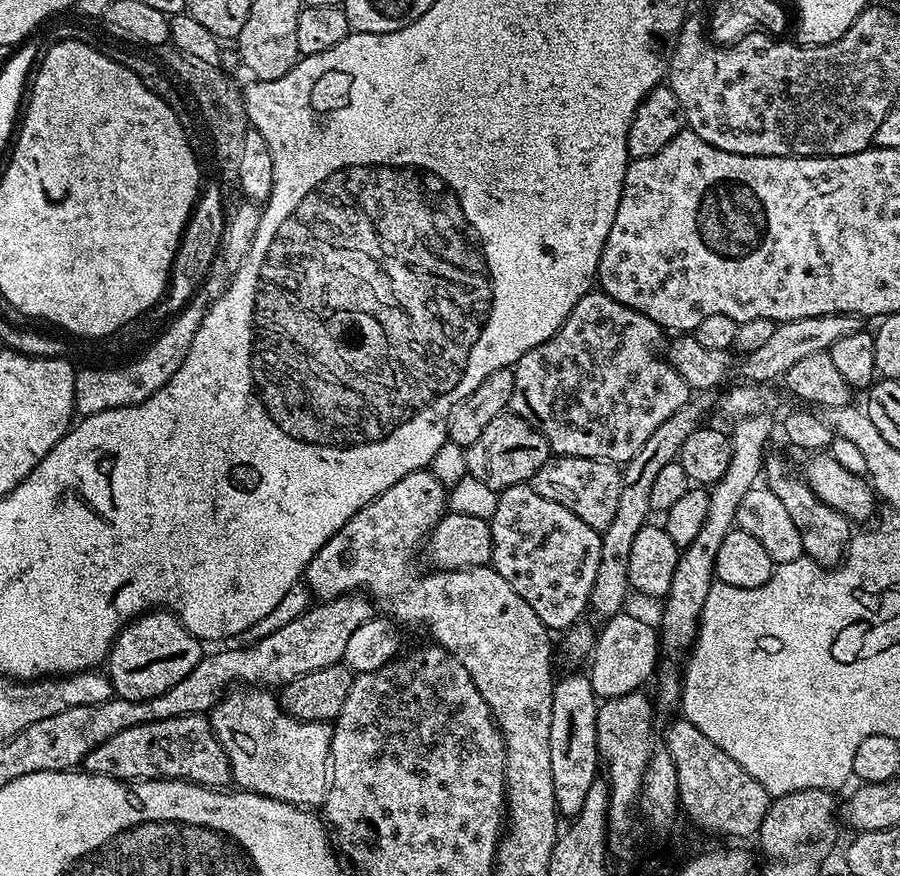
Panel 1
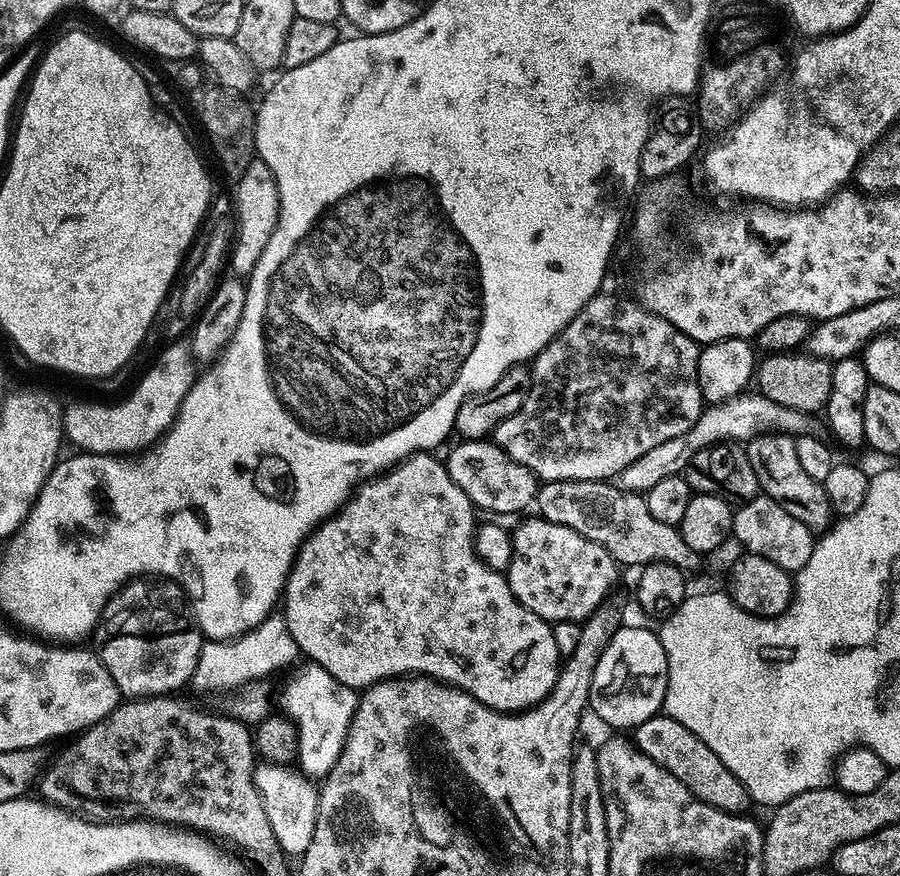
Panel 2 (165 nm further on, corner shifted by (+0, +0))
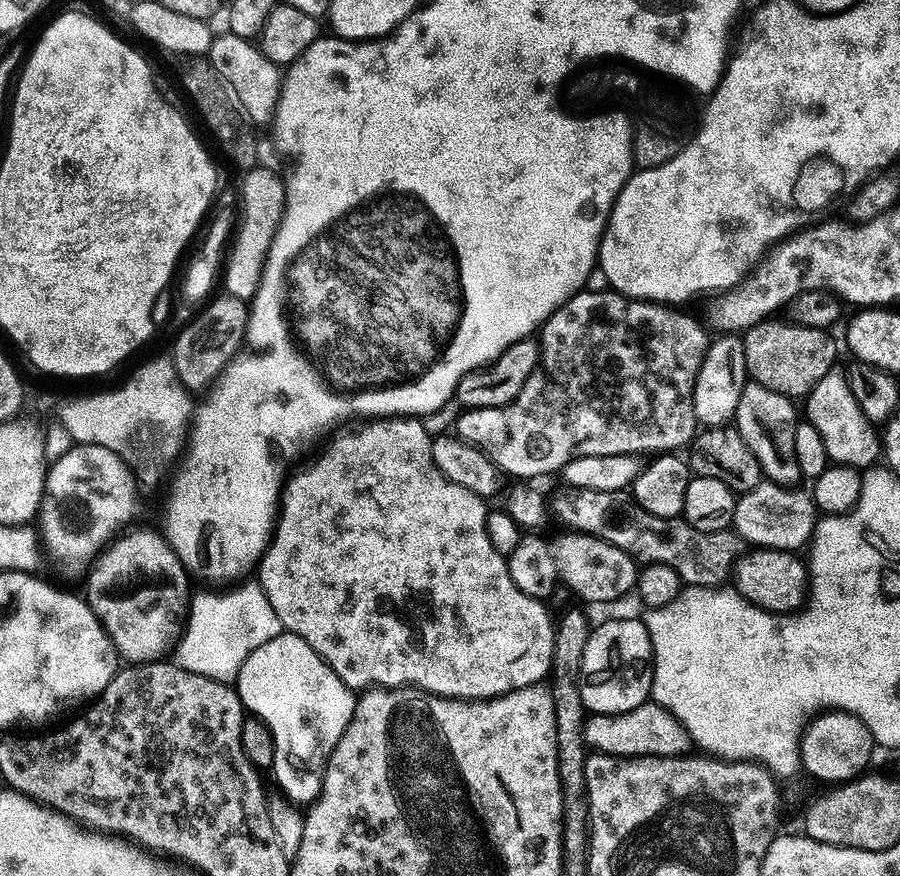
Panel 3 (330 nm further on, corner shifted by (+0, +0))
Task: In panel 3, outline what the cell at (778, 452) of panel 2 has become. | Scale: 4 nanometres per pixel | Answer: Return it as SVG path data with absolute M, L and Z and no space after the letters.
M749 379L742 390L742 398L738 398L738 410L734 417L734 426L750 442L765 432L770 443L776 447L776 452L759 453L760 467L763 475L772 482L792 482L788 480L797 479L800 476L800 467L796 465L794 446L792 445L792 428L789 426L797 423L796 408L793 397L784 395L759 380Z

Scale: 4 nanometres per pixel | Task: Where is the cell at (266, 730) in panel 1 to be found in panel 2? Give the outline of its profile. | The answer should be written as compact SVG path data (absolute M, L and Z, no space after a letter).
M261 762L254 768L256 789L262 798L262 806L266 810L266 818L270 818L270 826L276 835L277 847L288 854L302 856L314 838L316 825L316 805L318 788L299 767L290 767L284 762Z

